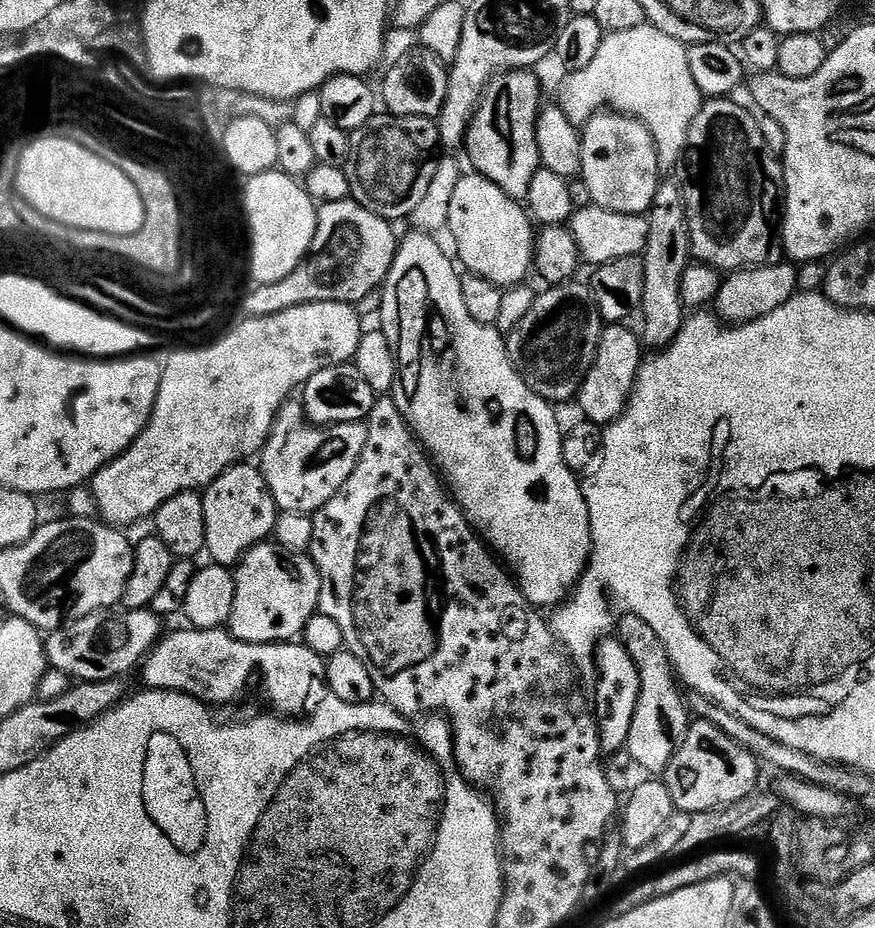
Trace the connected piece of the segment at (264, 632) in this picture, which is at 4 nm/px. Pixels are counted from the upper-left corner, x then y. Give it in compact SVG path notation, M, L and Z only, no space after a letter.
M274 542L250 549L235 565L234 610L226 625L234 638L251 644L292 642L320 606L320 572L311 555L291 552Z

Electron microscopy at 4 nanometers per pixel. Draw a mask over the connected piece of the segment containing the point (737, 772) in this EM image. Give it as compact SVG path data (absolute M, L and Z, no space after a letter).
M696 718L689 723L684 741L674 758L670 758L662 779L666 790L670 790L670 798L674 798L677 812L705 812L753 795L760 780L760 768L761 761L750 750L738 746L718 726Z

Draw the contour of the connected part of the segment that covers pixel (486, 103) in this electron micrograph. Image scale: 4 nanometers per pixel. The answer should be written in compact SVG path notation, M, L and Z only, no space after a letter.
M513 70L493 76L484 88L468 127L468 137L464 139L464 148L472 163L471 171L497 184L517 202L527 197L530 181L542 167L536 137L536 123L540 117L542 101L540 80L536 74L532 70Z

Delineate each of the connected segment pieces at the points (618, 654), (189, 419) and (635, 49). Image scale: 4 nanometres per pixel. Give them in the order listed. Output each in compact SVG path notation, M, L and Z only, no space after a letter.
M604 638L596 645L594 668L595 671L600 671L600 681L596 684L594 715L600 731L601 753L623 753L630 738L630 726L634 726L634 710L638 710L640 693L638 666L634 666L634 658L630 658L626 646L620 639Z
M322 302L321 304L297 304L290 310L282 310L273 316L253 316L244 318L244 321L231 330L225 331L215 342L207 346L196 346L191 350L176 350L171 353L172 356L162 364L160 374L160 389L156 405L152 411L152 417L148 419L148 424L144 427L144 432L138 434L138 438L127 450L118 458L114 458L104 468L97 470L95 476L90 481L90 491L96 502L96 511L99 519L109 526L125 526L124 524L136 524L139 520L155 517L158 509L164 505L174 494L179 492L190 492L193 490L203 490L208 485L213 484L216 479L223 474L226 469L231 468L234 464L247 461L255 457L268 441L268 436L272 432L272 423L276 421L276 416L280 413L280 407L289 403L292 391L299 389L318 370L329 368L335 364L347 364L353 359L358 350L358 342L362 335L362 318L350 304L331 304Z
M646 23L634 30L609 32L590 66L567 73L560 84L560 109L570 122L583 126L593 115L615 110L640 120L652 132L661 169L675 169L684 153L686 138L700 112L700 87L690 74L688 48L662 30Z

